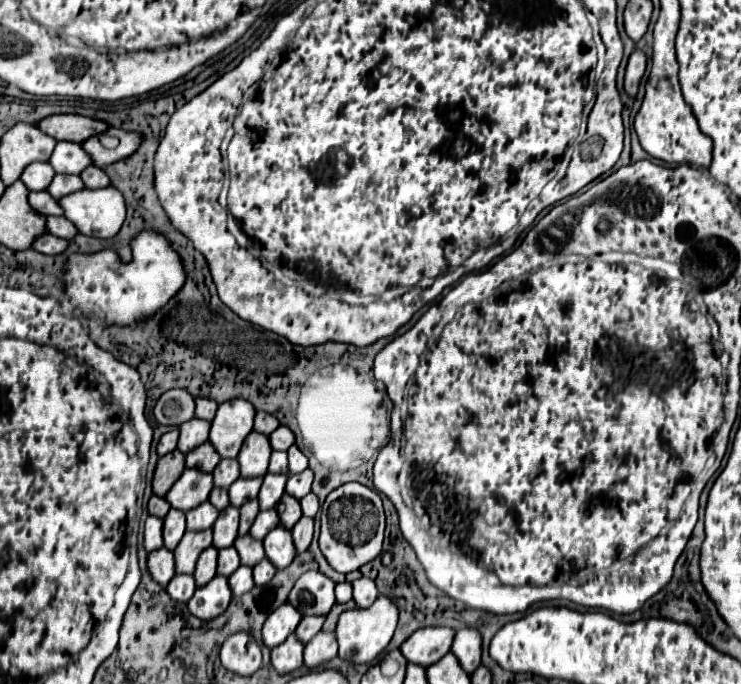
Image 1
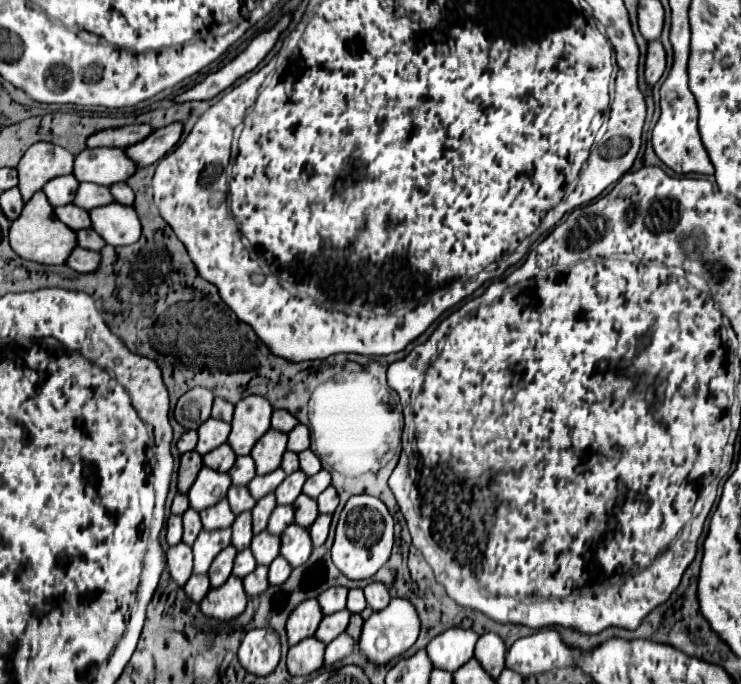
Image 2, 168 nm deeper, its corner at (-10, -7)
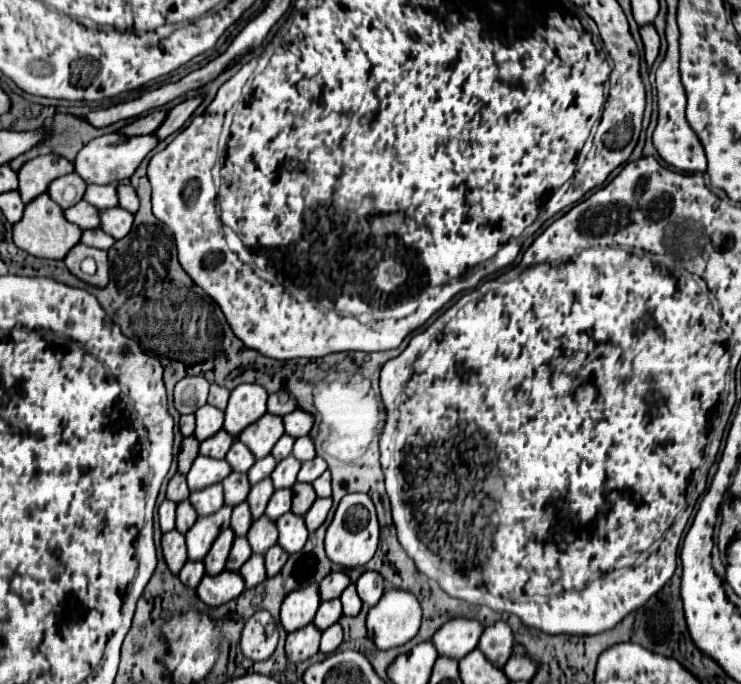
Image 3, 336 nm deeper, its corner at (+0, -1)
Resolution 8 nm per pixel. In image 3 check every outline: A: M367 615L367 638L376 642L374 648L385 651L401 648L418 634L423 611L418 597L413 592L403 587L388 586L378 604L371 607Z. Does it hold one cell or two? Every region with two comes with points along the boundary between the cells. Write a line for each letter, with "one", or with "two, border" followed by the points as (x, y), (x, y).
A: one

